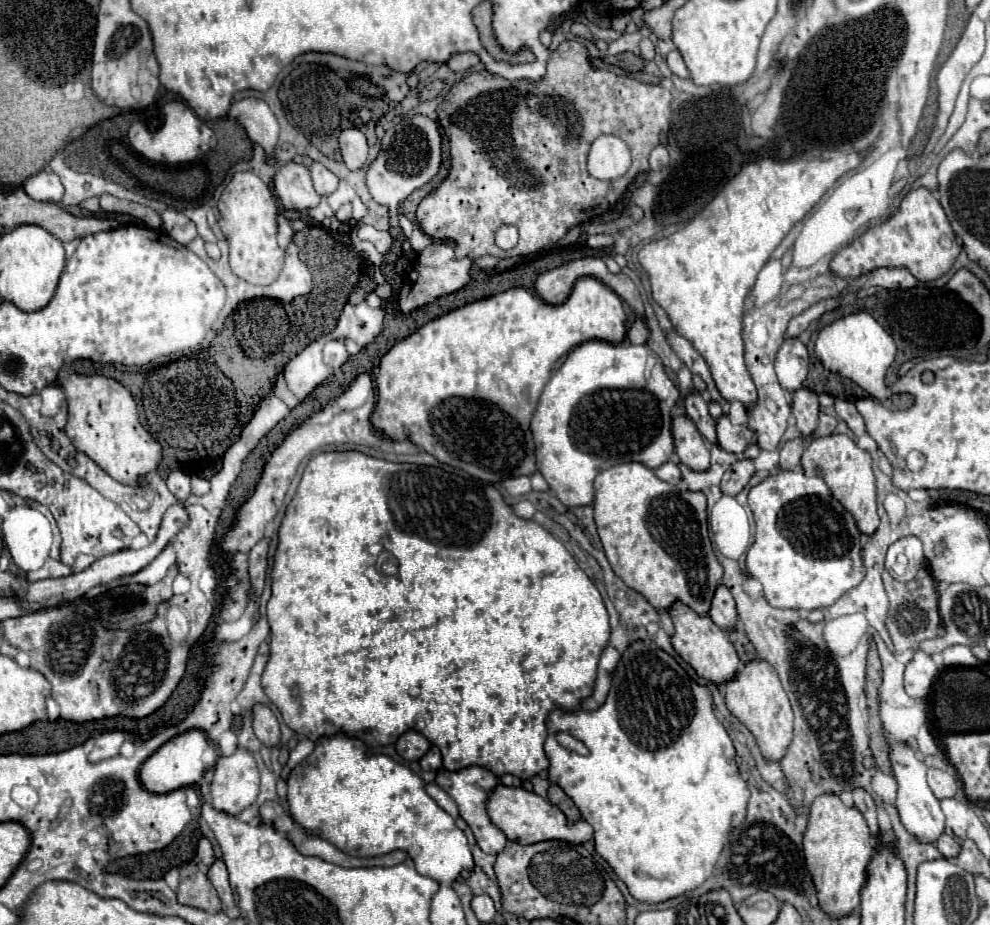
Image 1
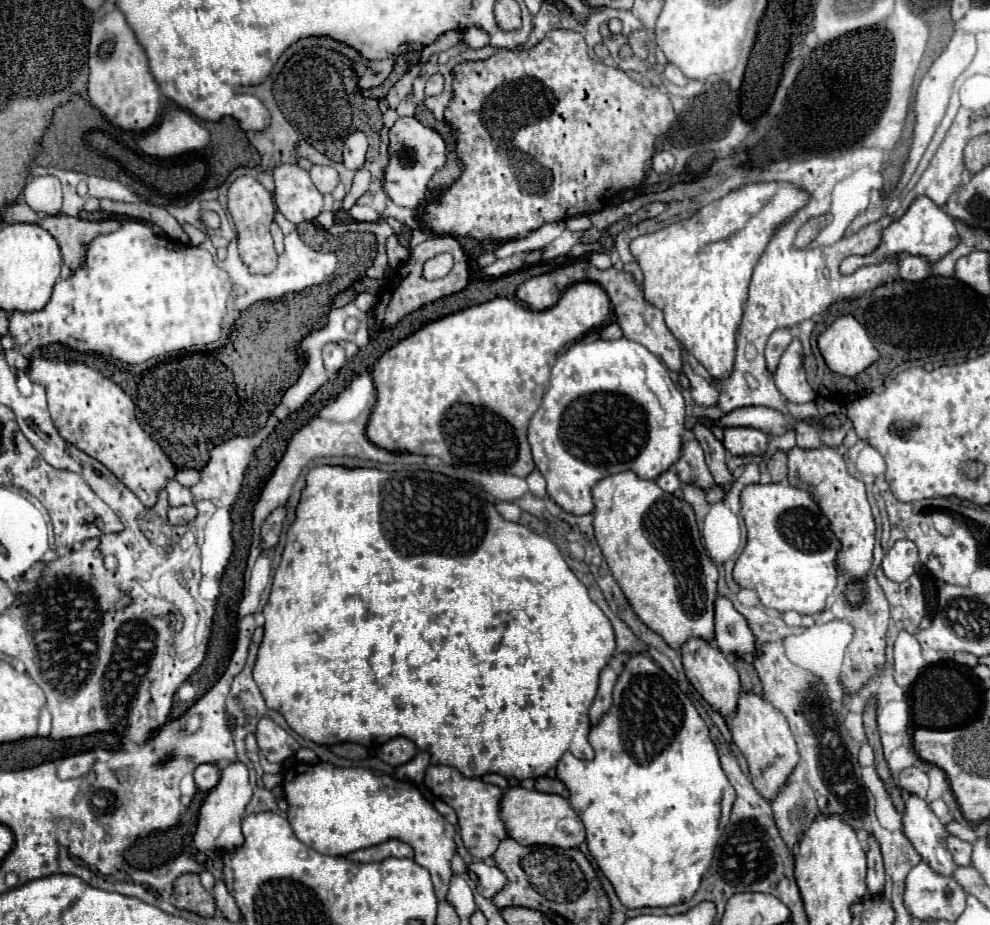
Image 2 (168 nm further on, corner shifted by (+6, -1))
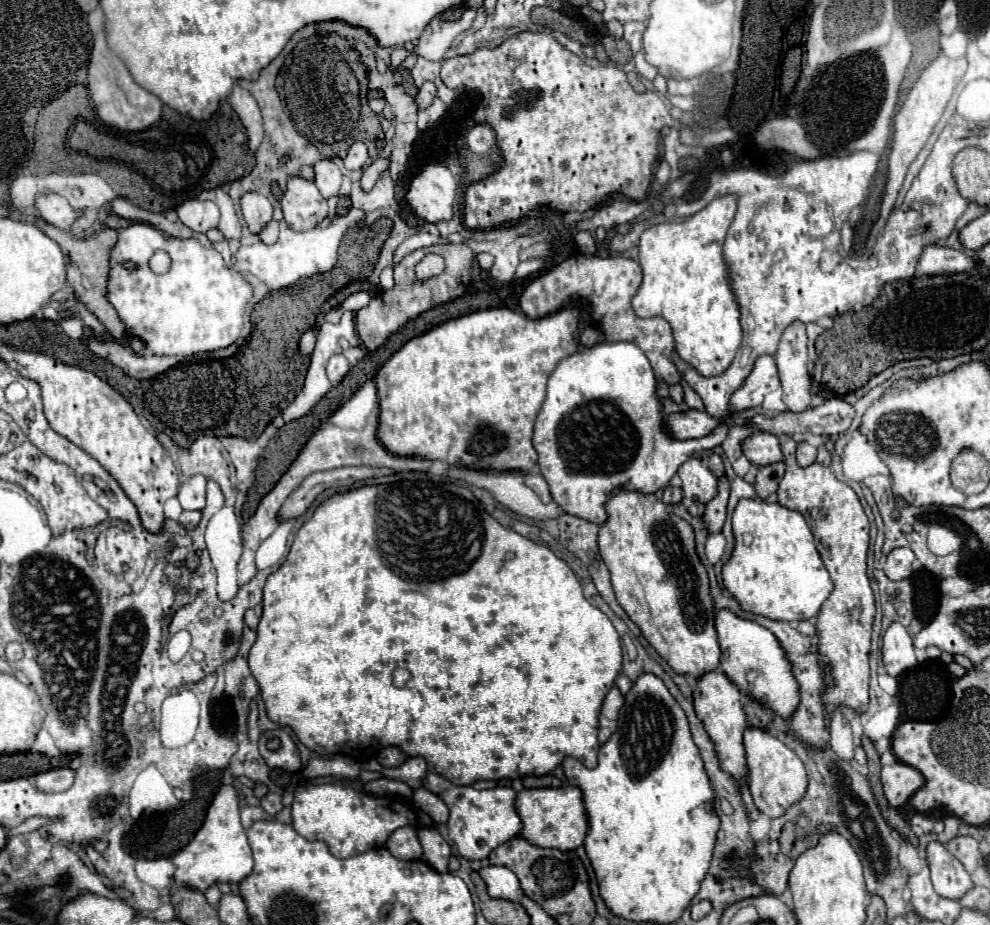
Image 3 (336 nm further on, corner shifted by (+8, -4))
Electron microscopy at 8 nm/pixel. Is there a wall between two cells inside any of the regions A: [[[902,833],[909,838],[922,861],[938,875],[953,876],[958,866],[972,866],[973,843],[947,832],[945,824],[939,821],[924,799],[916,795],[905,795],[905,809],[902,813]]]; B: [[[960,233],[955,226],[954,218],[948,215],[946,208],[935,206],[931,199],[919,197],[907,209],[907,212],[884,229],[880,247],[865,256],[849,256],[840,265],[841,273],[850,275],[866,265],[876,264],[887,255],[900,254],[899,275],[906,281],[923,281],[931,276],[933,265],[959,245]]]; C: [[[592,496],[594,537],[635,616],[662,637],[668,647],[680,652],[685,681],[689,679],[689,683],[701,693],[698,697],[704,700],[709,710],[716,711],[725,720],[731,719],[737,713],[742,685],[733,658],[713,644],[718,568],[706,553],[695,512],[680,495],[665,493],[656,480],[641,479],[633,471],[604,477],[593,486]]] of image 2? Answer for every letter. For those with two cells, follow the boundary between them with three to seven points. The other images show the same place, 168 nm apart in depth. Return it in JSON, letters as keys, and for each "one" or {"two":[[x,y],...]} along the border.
{"A":{"two":[[949,834],[945,841],[953,861],[958,865]]},"B":{"two":[[901,255],[923,254],[933,264]]},"C":{"two":[[712,643],[692,636],[681,647],[680,651]]}}

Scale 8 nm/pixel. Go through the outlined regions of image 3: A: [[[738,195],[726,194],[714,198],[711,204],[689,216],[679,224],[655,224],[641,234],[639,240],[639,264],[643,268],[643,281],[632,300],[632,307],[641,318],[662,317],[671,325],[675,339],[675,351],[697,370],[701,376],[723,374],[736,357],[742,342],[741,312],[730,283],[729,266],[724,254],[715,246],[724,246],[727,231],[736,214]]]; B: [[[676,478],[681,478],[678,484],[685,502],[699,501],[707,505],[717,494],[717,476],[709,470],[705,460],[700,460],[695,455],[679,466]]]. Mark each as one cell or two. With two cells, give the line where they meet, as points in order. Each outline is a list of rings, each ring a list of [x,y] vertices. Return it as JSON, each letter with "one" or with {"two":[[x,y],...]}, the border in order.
{"A":"one","B":"one"}

